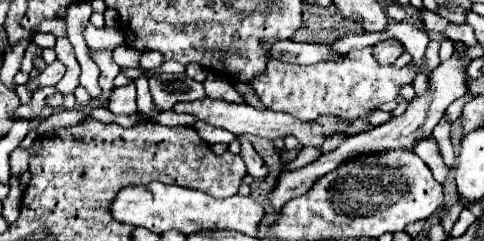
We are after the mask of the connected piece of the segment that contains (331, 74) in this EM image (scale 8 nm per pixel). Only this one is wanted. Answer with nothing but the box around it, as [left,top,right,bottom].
[251,46,413,121]

